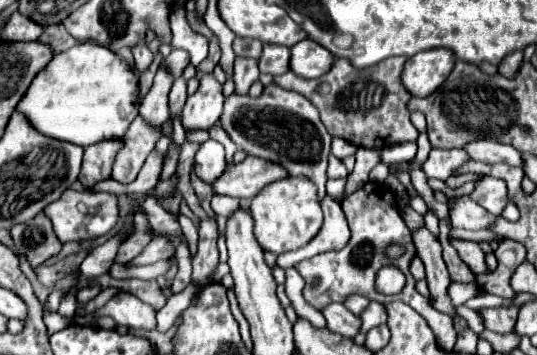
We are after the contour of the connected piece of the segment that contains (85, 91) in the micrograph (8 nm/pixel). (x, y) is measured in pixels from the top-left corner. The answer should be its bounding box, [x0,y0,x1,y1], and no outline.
[16,42,138,146]

